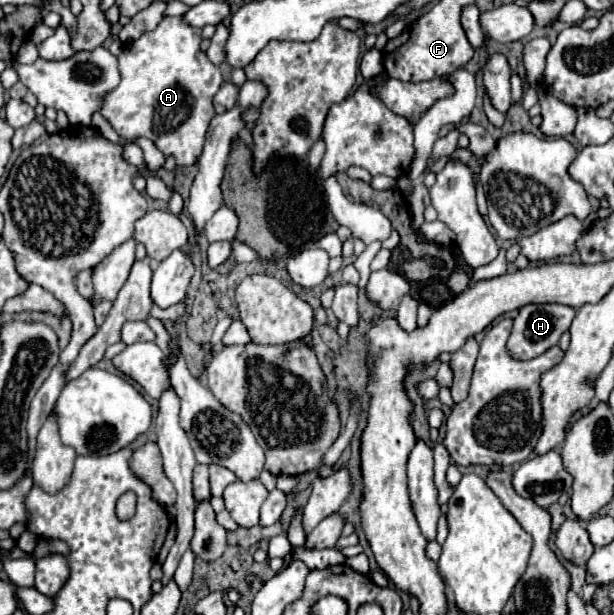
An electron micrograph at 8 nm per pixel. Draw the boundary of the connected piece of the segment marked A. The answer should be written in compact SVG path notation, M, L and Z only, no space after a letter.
M163 18L161 24L145 32L139 40L129 42L121 56L119 56L119 72L121 72L121 84L113 88L113 92L105 94L105 100L99 108L101 116L113 126L113 130L127 138L129 142L137 138L149 138L155 142L155 146L167 156L175 158L177 168L191 168L197 164L201 156L201 148L205 144L205 134L209 128L209 122L215 118L213 108L213 96L219 90L223 76L219 66L215 66L205 52L199 50L201 44L201 30L185 24L181 18Z

